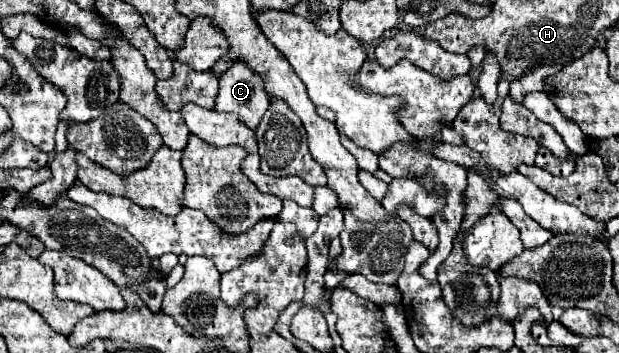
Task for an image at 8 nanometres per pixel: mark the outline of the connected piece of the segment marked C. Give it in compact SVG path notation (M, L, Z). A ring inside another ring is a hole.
M233 65L221 75L215 111L235 113L249 129L257 129L267 107L269 95L261 89L261 77L251 69L245 69L245 65Z

